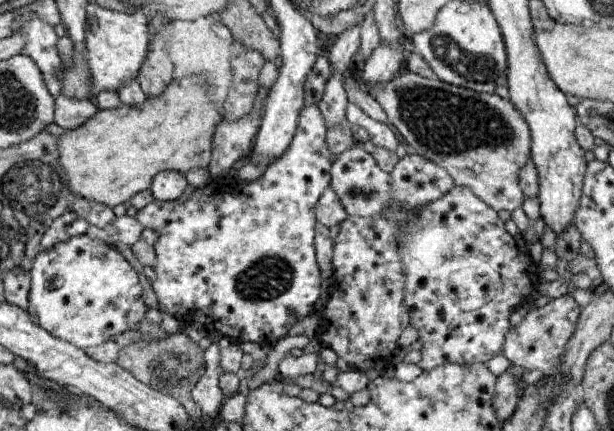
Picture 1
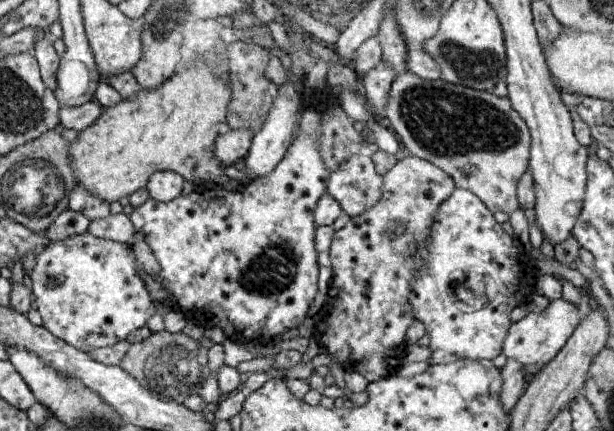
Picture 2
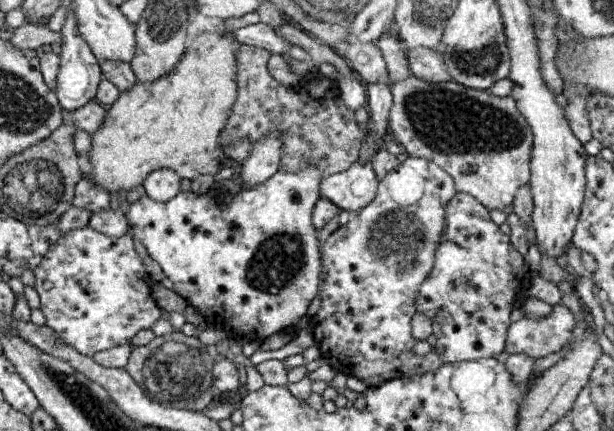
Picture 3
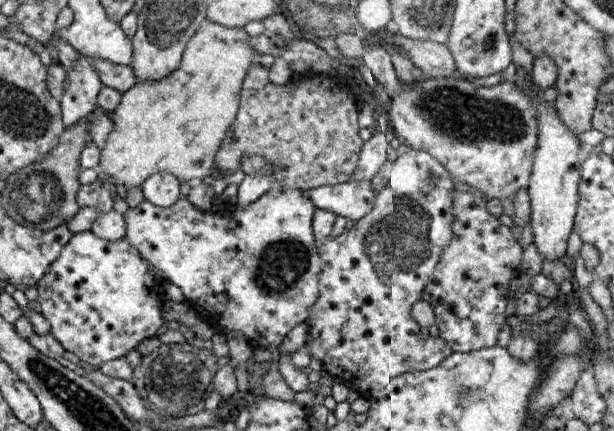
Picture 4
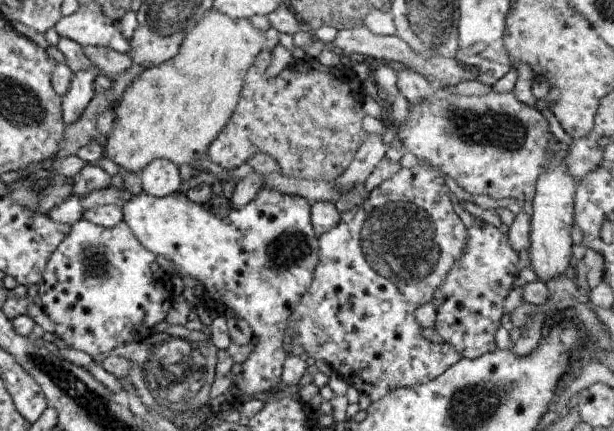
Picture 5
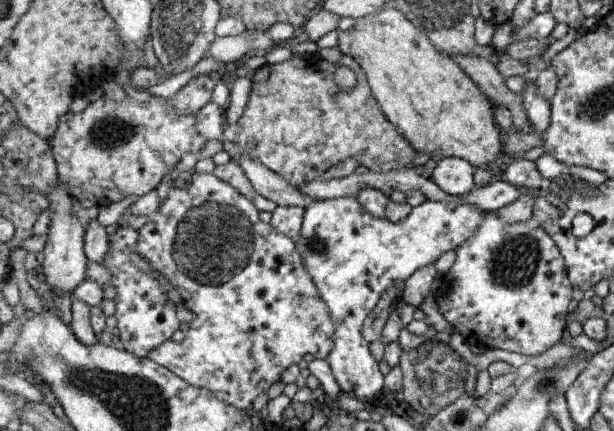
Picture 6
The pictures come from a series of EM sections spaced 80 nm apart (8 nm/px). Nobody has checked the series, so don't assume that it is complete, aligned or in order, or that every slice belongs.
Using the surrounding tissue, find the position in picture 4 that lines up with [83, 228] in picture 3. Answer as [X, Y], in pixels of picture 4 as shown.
[84, 236]

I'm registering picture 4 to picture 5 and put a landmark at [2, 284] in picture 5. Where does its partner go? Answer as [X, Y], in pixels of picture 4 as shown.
[3, 292]

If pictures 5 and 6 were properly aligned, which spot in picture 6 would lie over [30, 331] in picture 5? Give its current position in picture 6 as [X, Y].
[583, 331]

